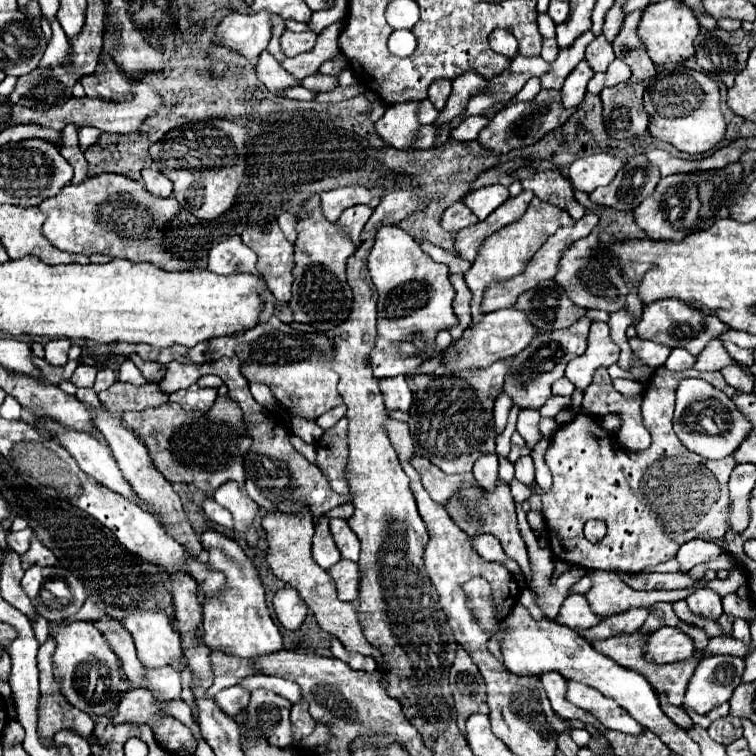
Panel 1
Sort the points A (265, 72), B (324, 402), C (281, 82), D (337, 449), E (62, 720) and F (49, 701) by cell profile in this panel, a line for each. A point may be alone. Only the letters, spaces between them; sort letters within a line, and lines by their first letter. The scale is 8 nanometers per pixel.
A C
B
D
E F

